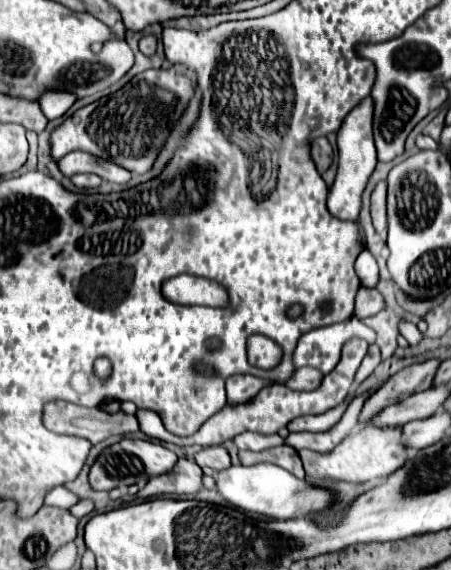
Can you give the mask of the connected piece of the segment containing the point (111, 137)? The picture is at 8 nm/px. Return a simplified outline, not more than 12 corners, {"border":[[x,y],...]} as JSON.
{"border":[[145,70],[51,132],[51,158],[83,150],[153,168],[195,88]]}

